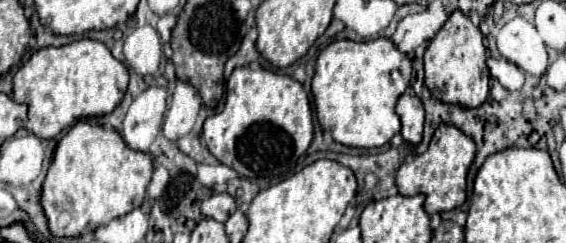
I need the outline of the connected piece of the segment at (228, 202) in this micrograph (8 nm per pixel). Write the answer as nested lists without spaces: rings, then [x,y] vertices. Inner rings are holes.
[[[212,194],[200,206],[204,218],[212,218],[218,222],[226,222],[234,210],[236,210],[236,200],[230,194]]]

